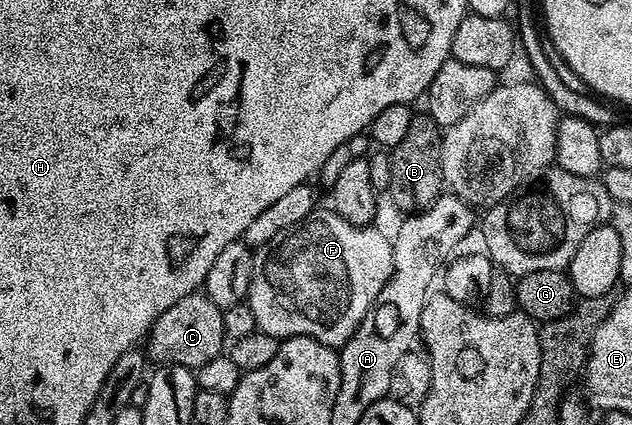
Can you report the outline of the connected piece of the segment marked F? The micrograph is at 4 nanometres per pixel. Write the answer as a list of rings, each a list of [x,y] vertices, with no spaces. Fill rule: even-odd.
[[[315,210],[306,220],[299,222],[295,226],[291,226],[287,230],[283,230],[279,234],[275,234],[275,238],[271,238],[268,246],[260,249],[253,258],[253,277],[251,278],[251,290],[247,297],[247,303],[250,310],[255,314],[255,322],[260,331],[271,334],[278,338],[288,338],[291,336],[310,336],[319,342],[330,346],[340,346],[349,341],[355,329],[359,326],[359,322],[363,317],[369,315],[369,307],[375,302],[375,298],[383,290],[383,286],[388,282],[390,274],[393,273],[393,245],[390,237],[384,236],[377,229],[377,226],[362,226],[352,224],[343,219],[337,212],[332,210]]]

